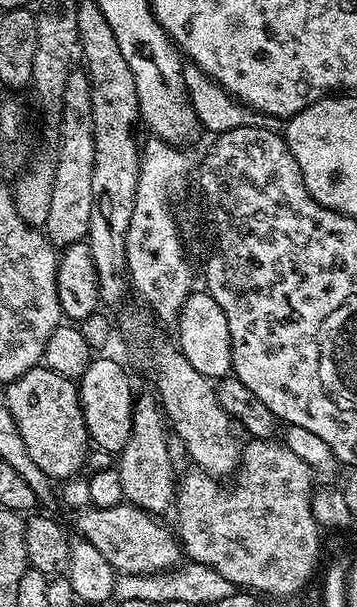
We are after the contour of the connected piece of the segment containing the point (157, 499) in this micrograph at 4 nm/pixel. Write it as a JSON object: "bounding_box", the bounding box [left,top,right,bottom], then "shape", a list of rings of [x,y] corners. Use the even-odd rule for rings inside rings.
{"bounding_box":[116,396,176,515],"shape":[[[139,396],[134,403],[132,431],[128,443],[116,461],[120,483],[124,486],[124,498],[129,504],[151,515],[171,512],[176,501],[176,476],[174,457],[170,454],[168,422],[157,396]],[[166,433],[167,437],[166,438]]]}

